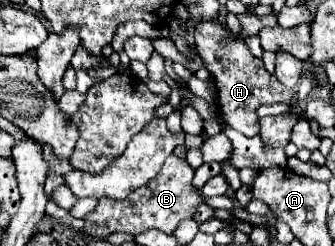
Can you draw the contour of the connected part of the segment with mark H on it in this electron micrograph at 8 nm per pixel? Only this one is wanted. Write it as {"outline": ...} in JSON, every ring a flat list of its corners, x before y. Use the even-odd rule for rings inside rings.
{"outline":[[202,22,196,26,196,46,198,46,198,54,204,60,204,68,210,72,210,76,214,78,214,86,216,86,216,94,218,94,218,110,220,110,220,118,226,126,252,136,256,134,256,121,259,118,256,110,262,104,288,104,292,102,294,92,286,86,282,86,276,76,270,76,262,64,260,58,252,56,252,52,248,50,246,42,234,34,230,34,220,22],[228,38,232,40,230,44,222,44,222,40]]}

